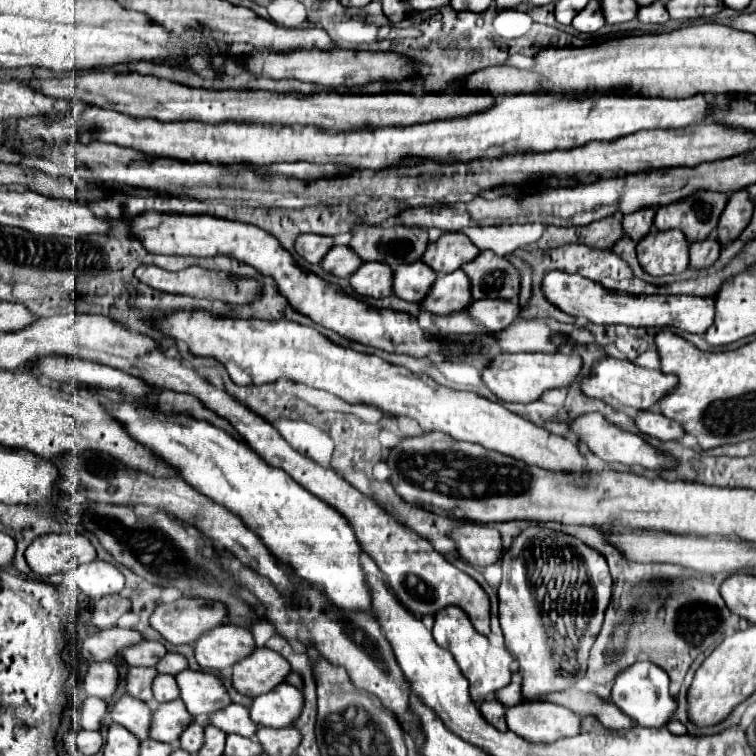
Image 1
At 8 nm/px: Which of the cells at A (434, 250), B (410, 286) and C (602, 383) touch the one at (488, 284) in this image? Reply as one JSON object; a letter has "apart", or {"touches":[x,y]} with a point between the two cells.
{"A":{"touches":[470,261]},"B":"apart","C":"apart"}

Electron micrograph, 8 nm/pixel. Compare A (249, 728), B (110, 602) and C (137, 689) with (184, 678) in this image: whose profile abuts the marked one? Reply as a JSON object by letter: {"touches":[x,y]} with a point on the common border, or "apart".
{"A":{"touches":[219,709]},"B":"apart","C":"apart"}

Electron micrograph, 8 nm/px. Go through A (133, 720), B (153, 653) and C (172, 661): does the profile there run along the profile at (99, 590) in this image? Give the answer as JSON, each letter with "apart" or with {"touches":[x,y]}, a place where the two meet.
{"A":"apart","B":"apart","C":"apart"}

